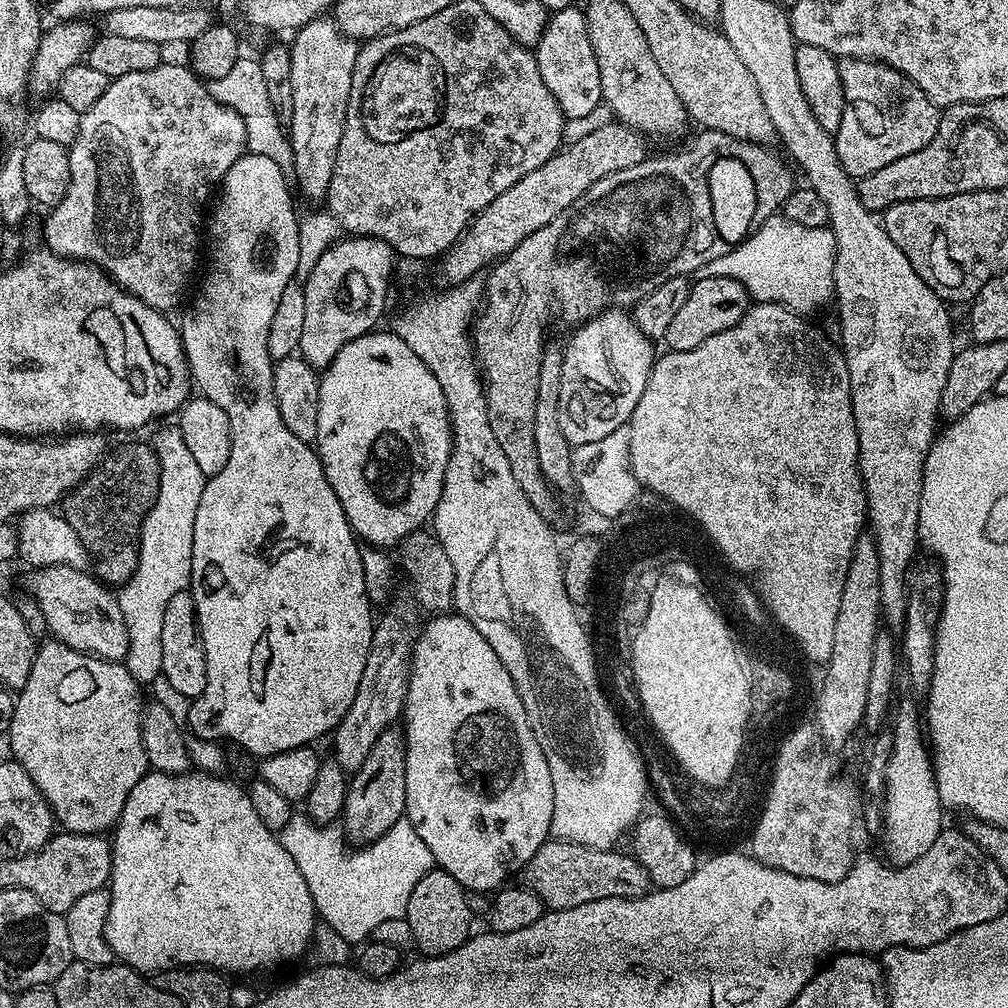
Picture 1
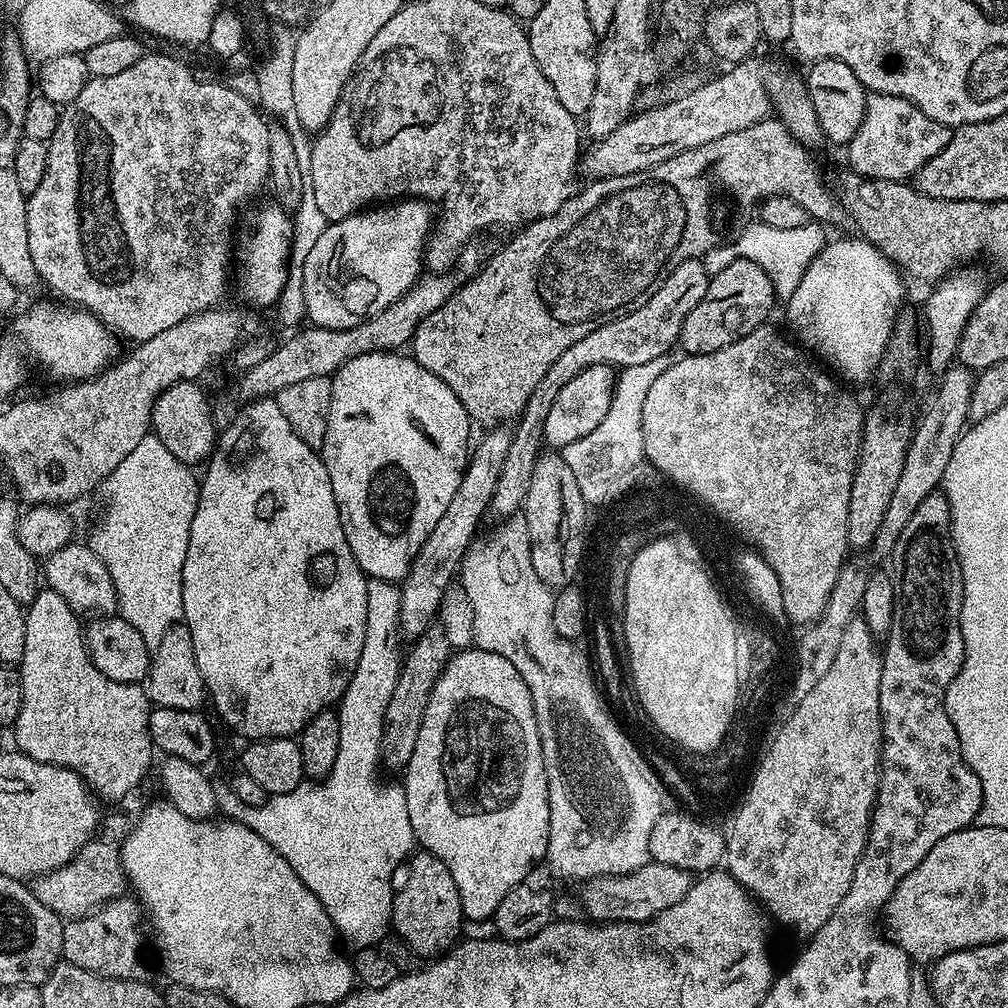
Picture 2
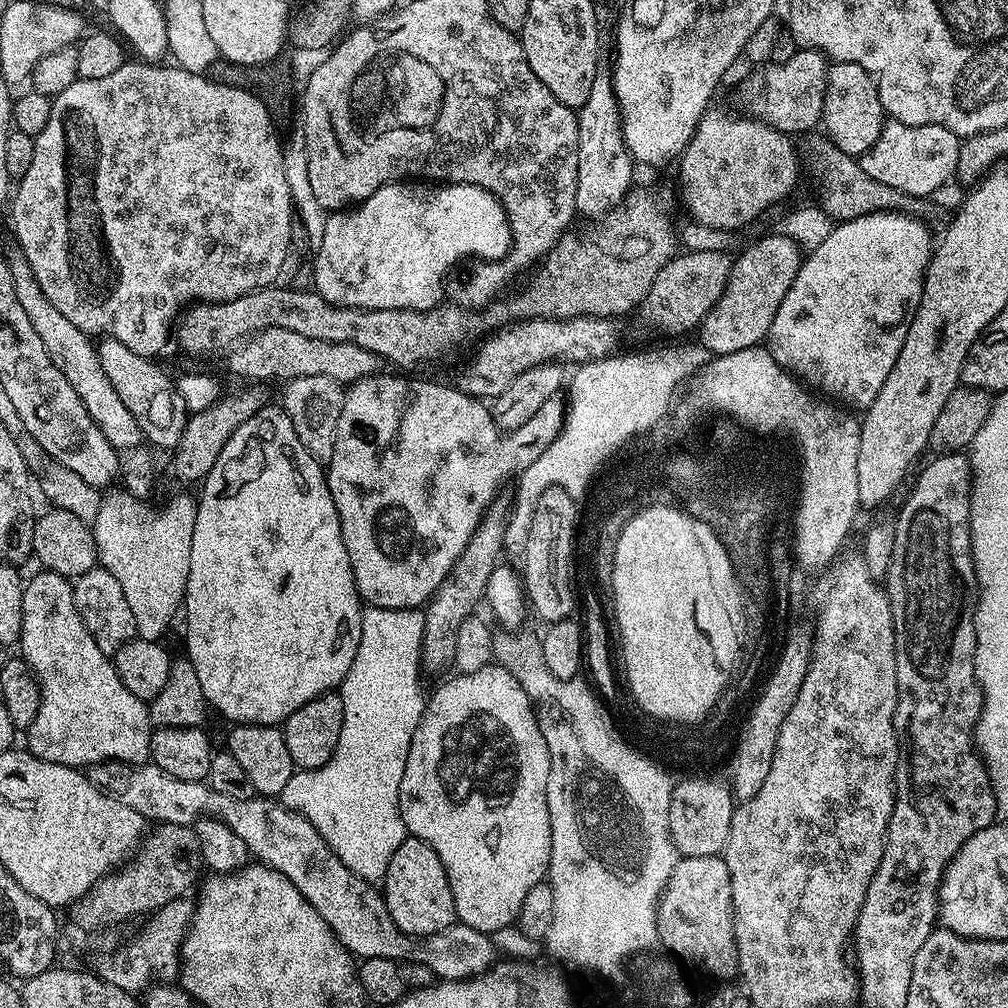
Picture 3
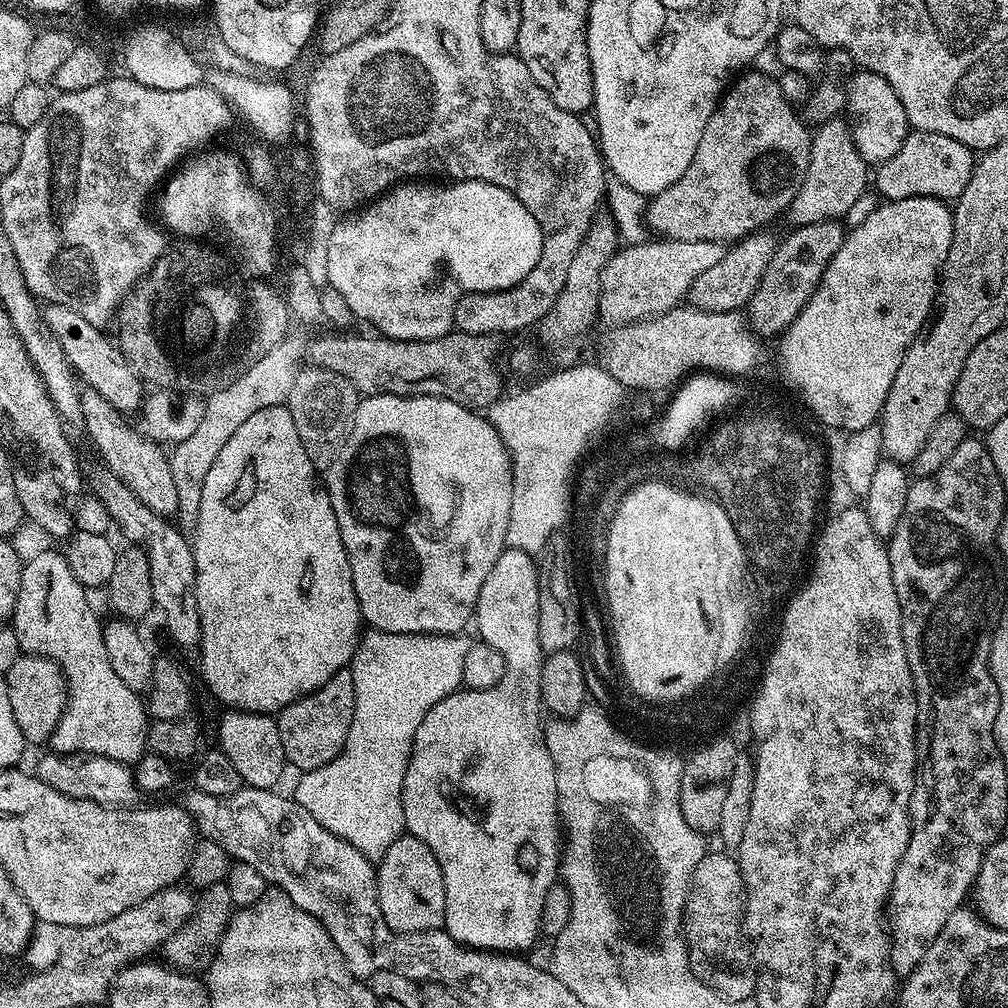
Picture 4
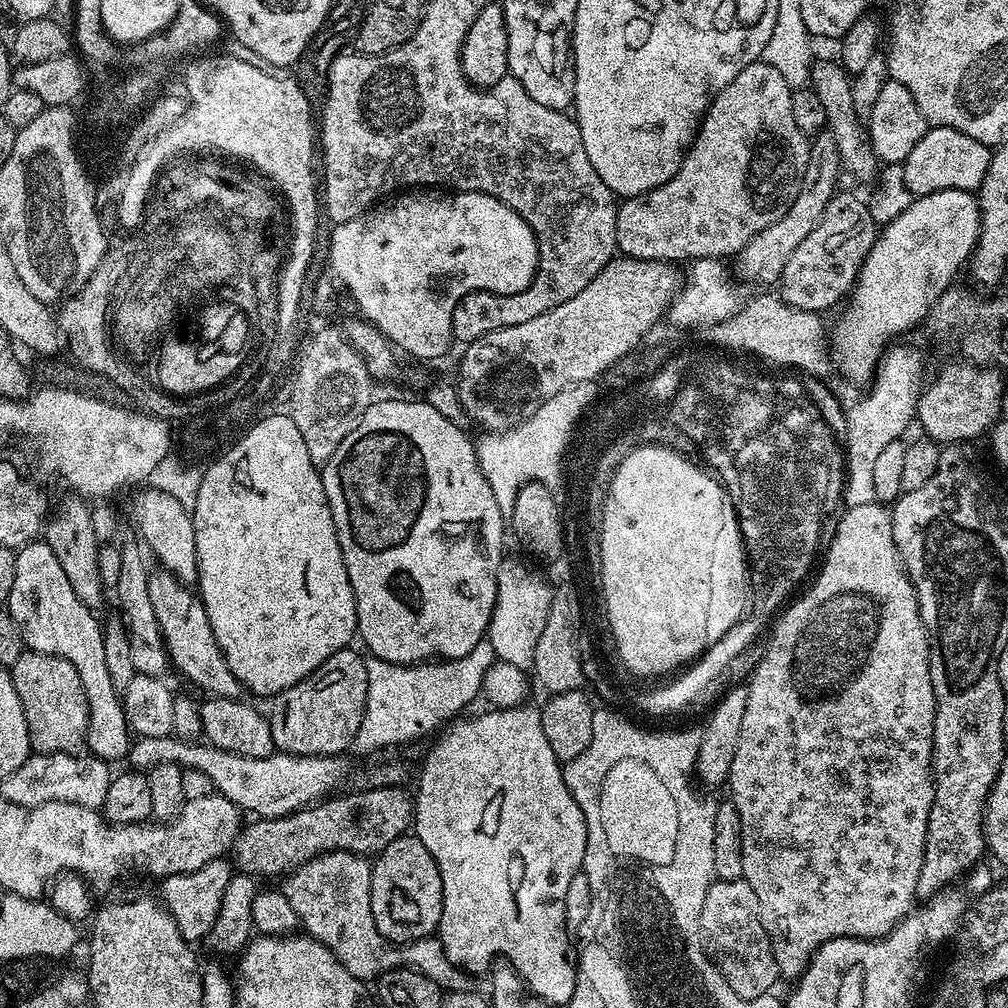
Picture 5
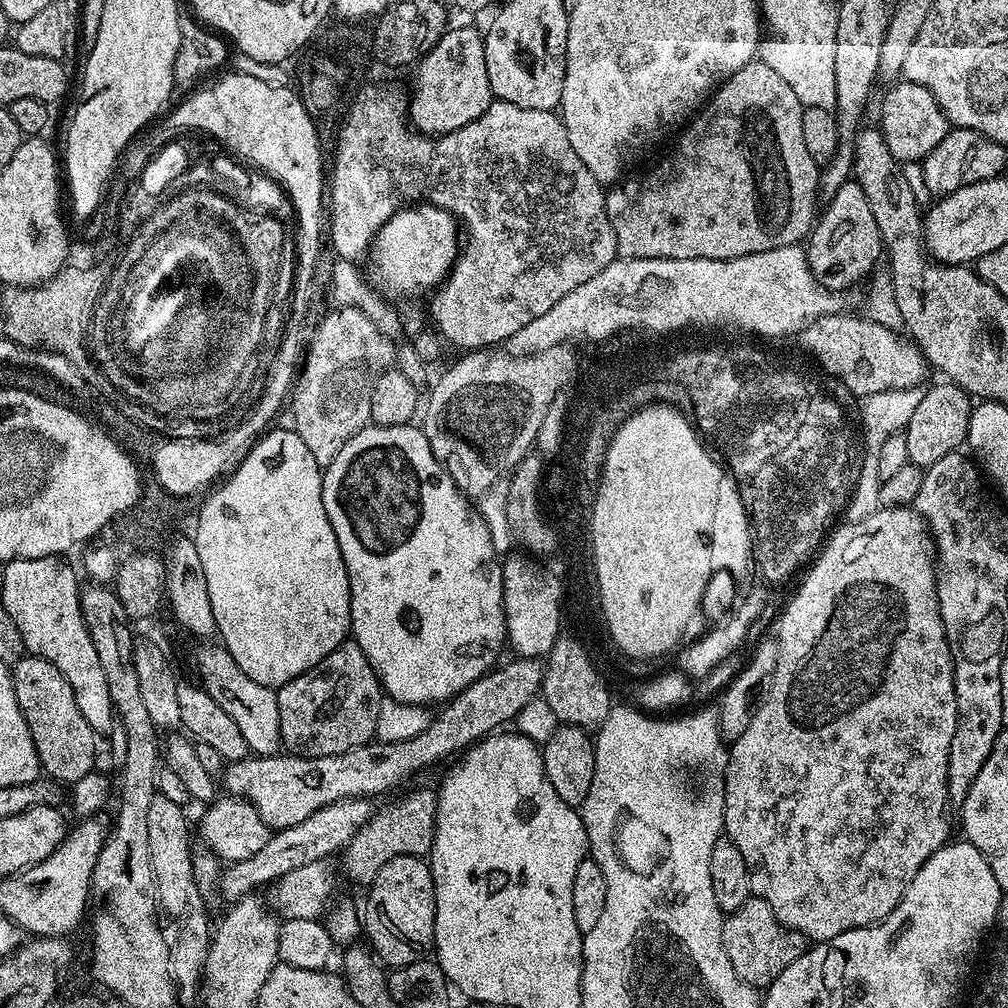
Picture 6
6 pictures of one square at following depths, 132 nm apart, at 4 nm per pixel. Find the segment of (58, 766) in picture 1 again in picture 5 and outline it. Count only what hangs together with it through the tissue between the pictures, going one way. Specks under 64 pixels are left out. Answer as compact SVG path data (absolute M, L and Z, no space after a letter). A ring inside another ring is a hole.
M33 542L16 552L14 590L10 590L6 611L20 624L22 638L31 651L66 658L70 666L78 670L88 703L87 751L105 762L123 761L130 747L130 729L122 696L115 692L106 666L104 629L101 621L96 621L97 613L74 594L62 565L54 558L54 550L50 550L48 544Z

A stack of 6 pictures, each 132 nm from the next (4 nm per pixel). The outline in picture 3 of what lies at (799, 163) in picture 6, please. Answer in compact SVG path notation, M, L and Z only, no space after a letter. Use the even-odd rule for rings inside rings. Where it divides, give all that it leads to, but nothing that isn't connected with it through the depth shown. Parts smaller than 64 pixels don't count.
M709 107L698 122L696 132L690 138L683 156L679 157L680 192L688 207L688 216L700 226L733 230L756 220L767 208L775 206L792 192L800 168L796 165L796 152L792 149L793 137L779 132L774 126L756 119L755 116L731 112L728 108Z

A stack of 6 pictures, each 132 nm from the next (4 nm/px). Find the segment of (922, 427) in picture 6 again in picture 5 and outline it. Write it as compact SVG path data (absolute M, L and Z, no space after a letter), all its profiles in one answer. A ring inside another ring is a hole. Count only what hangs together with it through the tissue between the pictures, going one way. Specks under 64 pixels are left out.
M959 362L960 364L948 364L933 380L932 385L925 387L919 393L916 406L915 419L924 427L923 435L929 440L935 440L941 446L949 444L962 444L976 442L980 435L987 433L997 420L1001 419L1000 407L1004 404L1005 377L1001 376L994 368Z

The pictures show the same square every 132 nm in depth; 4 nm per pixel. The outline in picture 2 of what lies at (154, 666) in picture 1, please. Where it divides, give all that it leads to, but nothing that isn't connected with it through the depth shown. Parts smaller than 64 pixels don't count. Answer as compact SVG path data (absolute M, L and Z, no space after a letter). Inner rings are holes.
M150 434L146 438L142 438L142 442L138 442L138 447L102 481L98 489L98 496L104 499L104 513L100 516L100 525L92 532L90 547L94 554L98 554L98 558L102 558L106 570L110 570L110 578L114 578L119 615L123 616L126 622L130 622L130 626L134 626L134 630L138 630L138 634L142 634L142 642L146 642L146 646L150 650L154 650L158 646L158 642L162 642L166 630L174 627L184 614L184 607L182 606L182 566L186 562L186 550L190 546L190 526L194 522L194 510L198 510L198 498L200 497L198 476L197 473L195 476L192 472L195 471L189 465L183 464L178 458L174 458L174 454L170 454L170 450L166 450L166 446L162 446L162 442L157 436Z

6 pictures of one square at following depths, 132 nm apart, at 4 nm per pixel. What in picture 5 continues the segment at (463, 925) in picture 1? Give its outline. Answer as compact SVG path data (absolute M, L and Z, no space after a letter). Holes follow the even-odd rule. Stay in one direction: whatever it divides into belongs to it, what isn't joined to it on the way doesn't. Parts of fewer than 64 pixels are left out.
M405 834L394 838L390 846L375 853L371 866L370 906L374 910L374 922L380 933L394 944L408 944L411 940L433 935L439 929L442 918L442 874L438 874L438 866L434 858L430 858L430 850L422 846L416 835Z

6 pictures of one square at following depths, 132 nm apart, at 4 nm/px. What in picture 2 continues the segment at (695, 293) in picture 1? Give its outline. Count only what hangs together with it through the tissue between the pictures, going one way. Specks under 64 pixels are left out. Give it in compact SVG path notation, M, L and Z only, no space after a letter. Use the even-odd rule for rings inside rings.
M730 262L726 270L710 277L706 298L702 298L702 302L698 302L698 306L686 314L686 322L682 322L680 331L679 347L684 347L683 351L689 356L714 354L714 350L730 346L739 336L750 334L755 328L765 327L776 303L776 286L768 277L768 272L758 266L758 262Z

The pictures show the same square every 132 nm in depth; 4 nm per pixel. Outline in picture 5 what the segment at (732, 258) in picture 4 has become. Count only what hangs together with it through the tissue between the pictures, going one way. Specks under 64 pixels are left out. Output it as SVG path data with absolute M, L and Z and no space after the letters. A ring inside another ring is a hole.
M827 130L815 133L808 146L806 174L802 178L802 190L798 190L798 198L794 198L794 206L790 206L790 210L782 218L778 218L778 222L766 226L766 230L762 230L758 234L754 234L752 241L734 257L734 276L737 281L745 280L748 284L756 284L761 280L764 286L772 286L779 281L782 270L786 270L786 262L790 262L794 250L798 250L798 246L806 238L806 234L810 234L810 230L814 230L814 226L818 226L826 206L836 195L838 191L836 183L840 180L840 174L842 176L842 165L838 154L838 142L834 140L834 134Z

